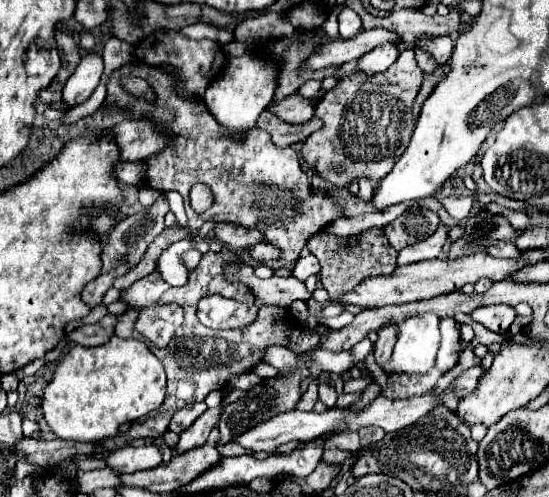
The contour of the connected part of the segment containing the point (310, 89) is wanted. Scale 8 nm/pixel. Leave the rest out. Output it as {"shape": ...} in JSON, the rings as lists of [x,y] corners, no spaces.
{"shape":[[[306,81],[300,87],[300,95],[306,97],[306,99],[316,99],[320,95],[320,89],[322,89],[322,83],[320,81]]]}

